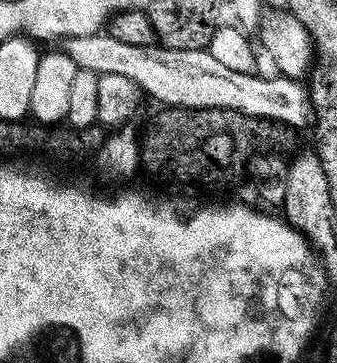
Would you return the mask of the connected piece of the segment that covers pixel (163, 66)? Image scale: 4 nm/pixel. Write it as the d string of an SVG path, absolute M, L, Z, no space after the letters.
M110 34L97 36L73 36L66 41L65 51L79 70L94 72L99 76L121 74L129 78L144 93L158 103L173 108L221 108L235 109L246 116L262 115L266 120L281 123L295 130L308 126L315 116L315 106L302 81L275 74L265 84L265 110L261 109L261 80L256 73L229 70L213 58L207 48L201 50L177 50L164 48L158 43L149 46L129 46L129 42L117 42Z

